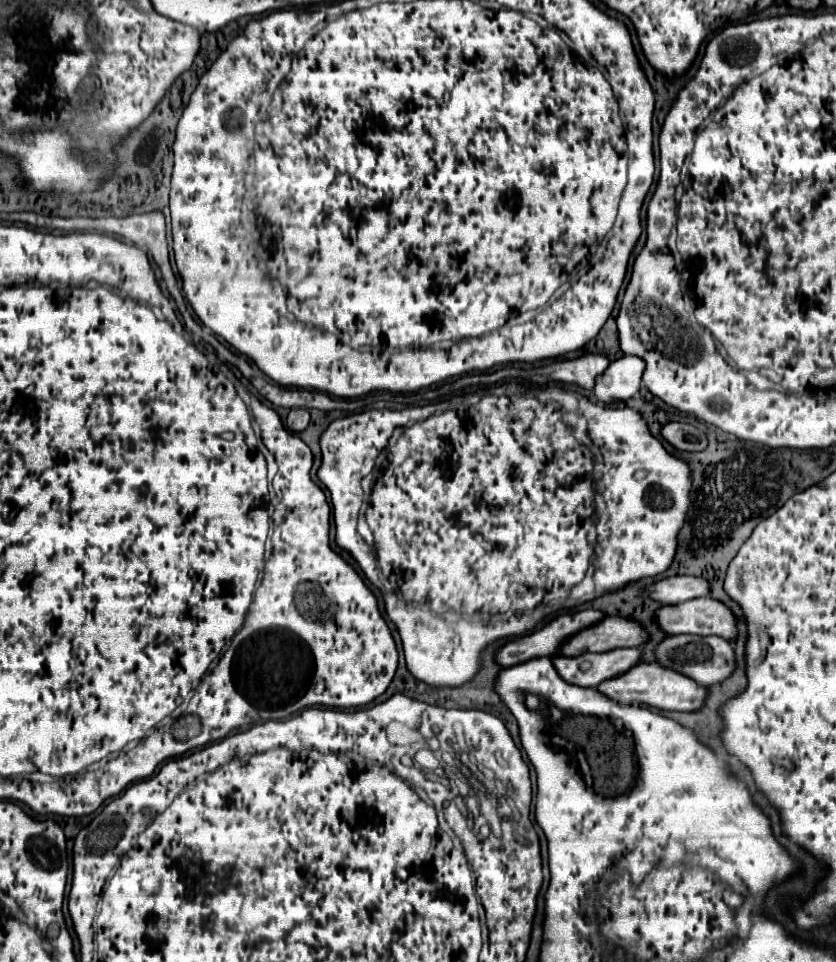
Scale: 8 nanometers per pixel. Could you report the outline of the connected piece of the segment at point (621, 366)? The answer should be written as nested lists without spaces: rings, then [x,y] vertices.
[[[622,356],[620,360],[614,360],[604,372],[604,376],[600,376],[596,382],[596,398],[606,404],[632,398],[642,386],[644,368],[646,362],[638,356]]]

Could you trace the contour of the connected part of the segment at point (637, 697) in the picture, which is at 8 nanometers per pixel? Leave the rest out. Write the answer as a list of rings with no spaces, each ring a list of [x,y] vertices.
[[[658,662],[652,664],[638,664],[632,670],[628,670],[622,676],[616,676],[612,680],[606,680],[598,686],[602,694],[608,694],[610,698],[616,698],[616,702],[624,704],[646,704],[658,710],[682,710],[682,712],[696,712],[706,704],[708,688],[700,686],[692,678],[666,668]]]

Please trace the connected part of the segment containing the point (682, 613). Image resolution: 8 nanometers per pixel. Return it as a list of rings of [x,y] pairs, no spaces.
[[[710,596],[662,606],[656,612],[656,618],[666,634],[714,634],[728,642],[736,642],[738,638],[736,614],[724,602]]]

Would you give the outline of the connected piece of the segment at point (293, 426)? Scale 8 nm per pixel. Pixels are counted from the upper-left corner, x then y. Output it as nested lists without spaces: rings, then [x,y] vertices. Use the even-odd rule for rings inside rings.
[[[294,408],[290,410],[286,424],[292,432],[302,432],[310,424],[310,412],[306,408]]]

